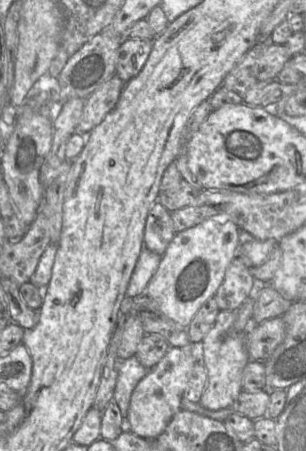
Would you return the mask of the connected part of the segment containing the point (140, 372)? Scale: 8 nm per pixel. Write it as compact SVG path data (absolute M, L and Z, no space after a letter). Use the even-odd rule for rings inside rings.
M134 356L128 359L118 358L116 361L118 376L116 380L113 400L120 409L125 423L125 432L129 432L127 413L131 394L138 382L147 375L150 369L143 366Z

